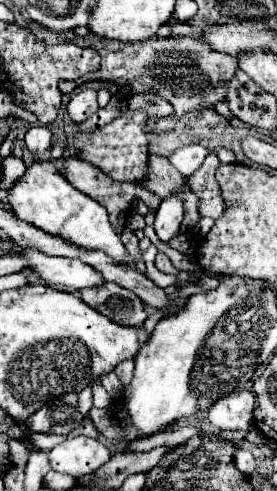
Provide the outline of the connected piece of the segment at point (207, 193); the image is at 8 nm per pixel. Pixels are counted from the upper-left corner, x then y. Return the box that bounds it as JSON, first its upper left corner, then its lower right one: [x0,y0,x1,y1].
[188,153,224,219]

